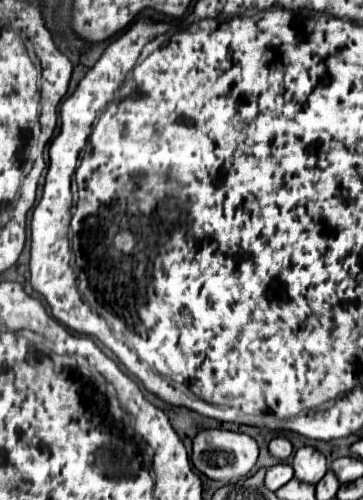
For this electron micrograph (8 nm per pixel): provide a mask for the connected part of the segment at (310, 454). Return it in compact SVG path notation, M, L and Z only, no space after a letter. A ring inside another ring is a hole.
M305 446L305 448L299 448L295 452L293 470L295 470L297 480L307 482L307 484L317 484L327 472L327 460L315 448Z

